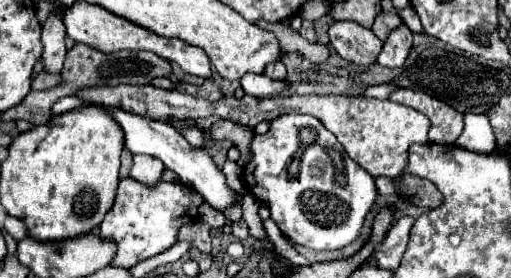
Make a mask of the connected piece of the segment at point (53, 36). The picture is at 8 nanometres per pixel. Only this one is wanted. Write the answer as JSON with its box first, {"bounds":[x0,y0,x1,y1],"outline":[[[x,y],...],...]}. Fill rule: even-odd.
{"bounds":[41,16,65,74],"outline":[[[51,16],[45,24],[43,24],[43,34],[41,34],[41,42],[43,42],[43,54],[41,54],[41,62],[43,68],[49,74],[59,74],[65,62],[65,28],[63,28],[63,20]]]}

